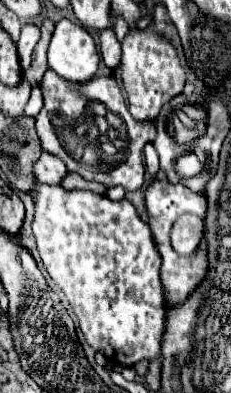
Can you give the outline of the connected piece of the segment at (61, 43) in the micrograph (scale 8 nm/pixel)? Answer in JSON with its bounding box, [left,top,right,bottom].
[48,19,100,83]

